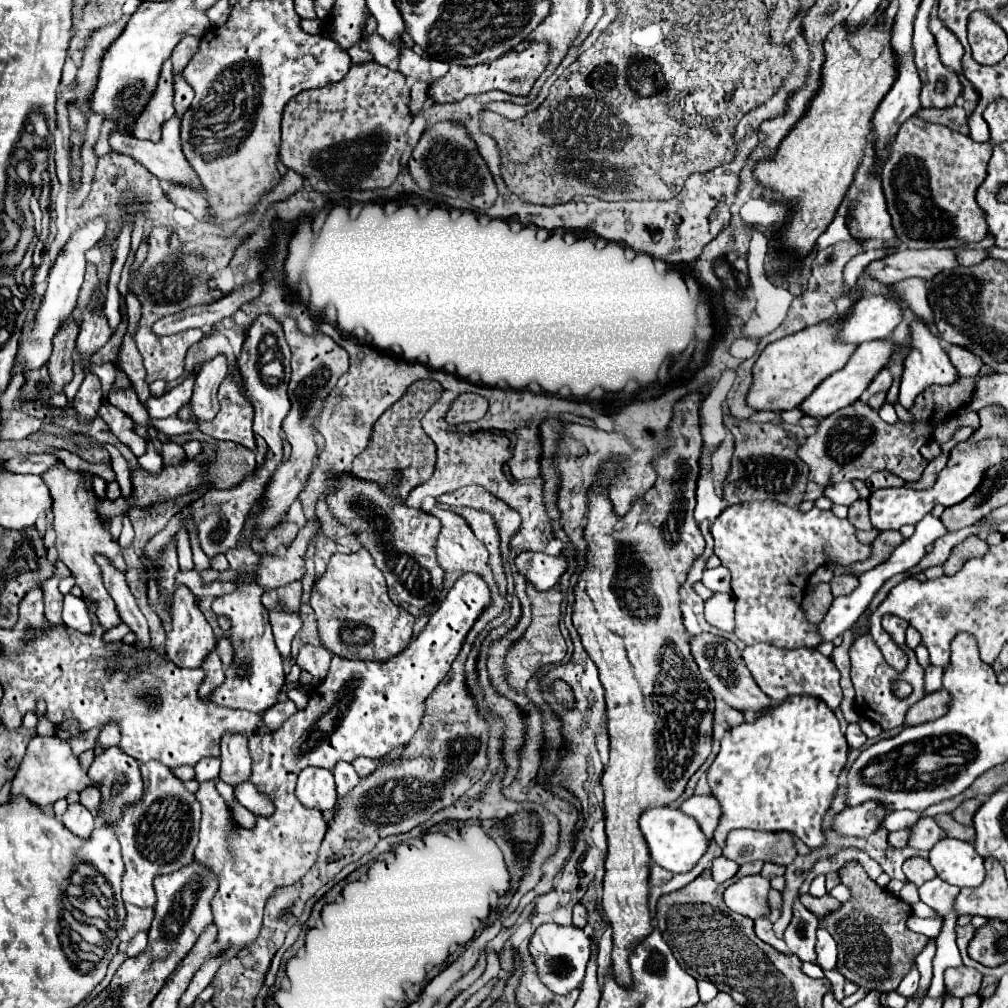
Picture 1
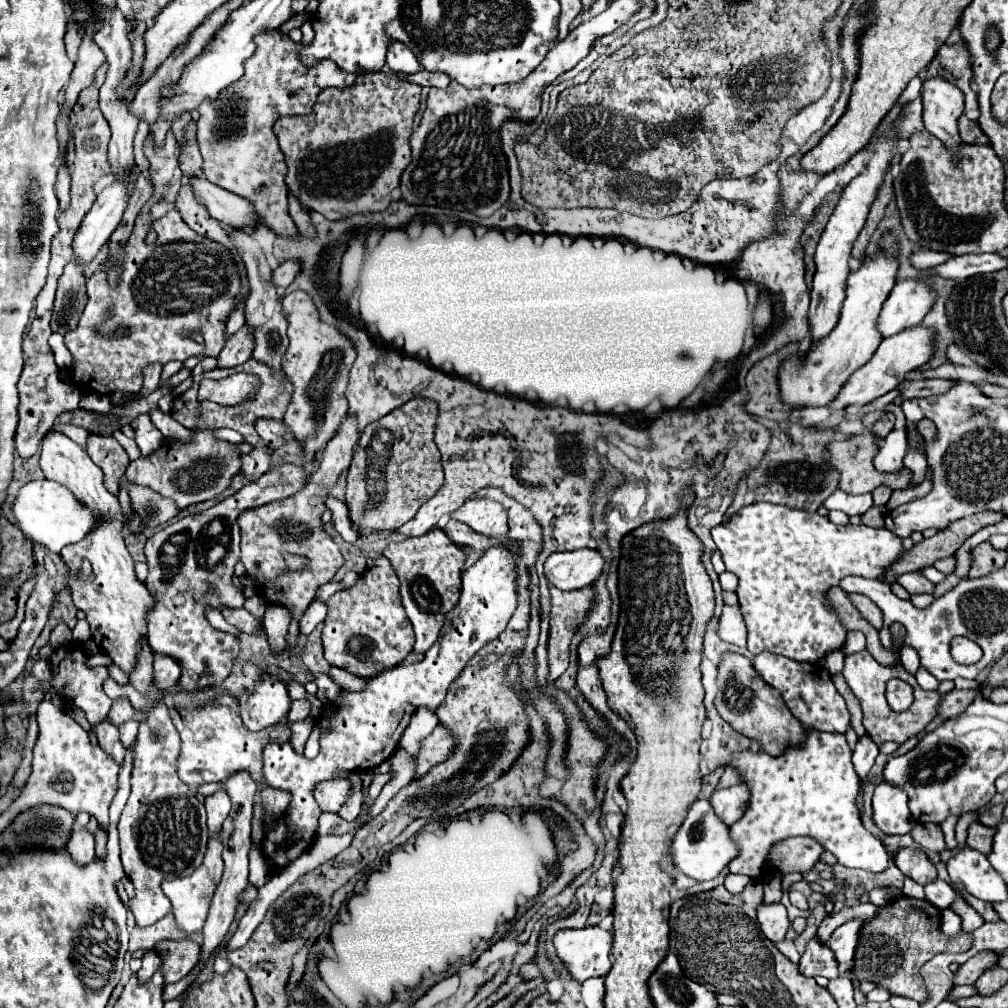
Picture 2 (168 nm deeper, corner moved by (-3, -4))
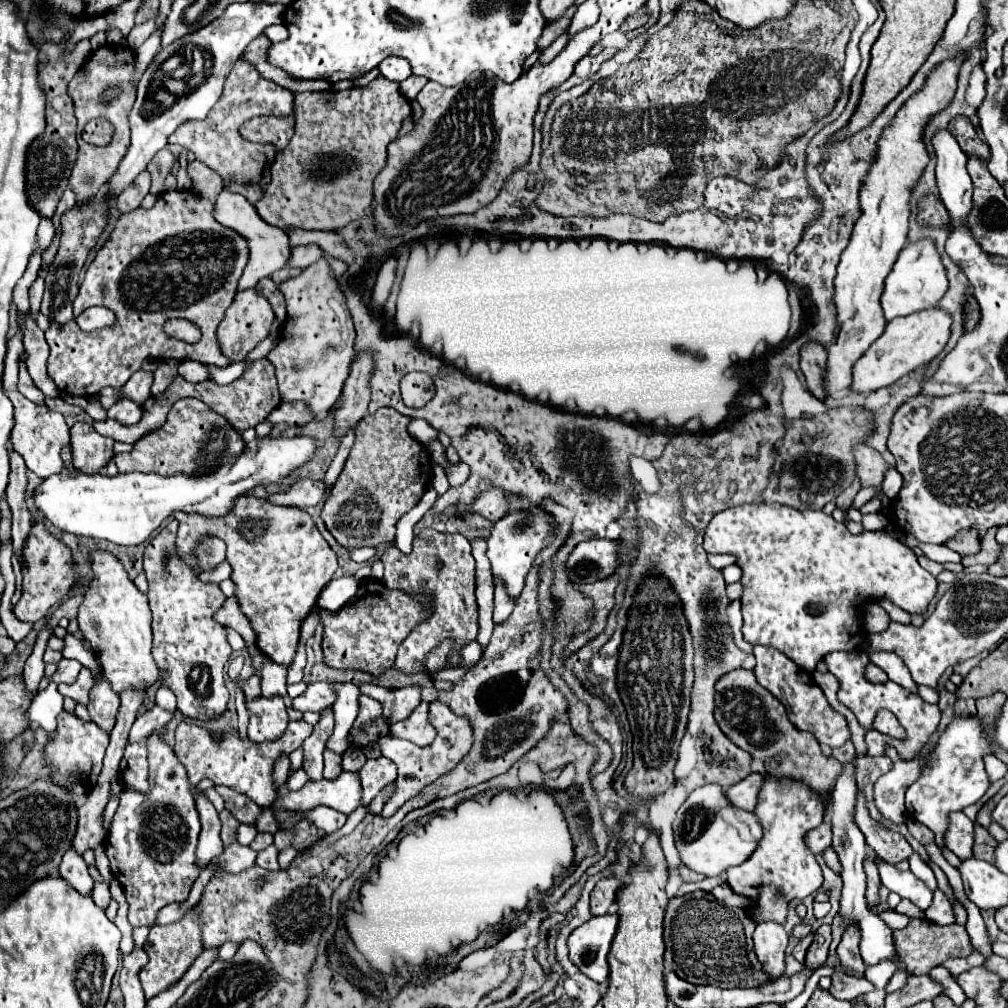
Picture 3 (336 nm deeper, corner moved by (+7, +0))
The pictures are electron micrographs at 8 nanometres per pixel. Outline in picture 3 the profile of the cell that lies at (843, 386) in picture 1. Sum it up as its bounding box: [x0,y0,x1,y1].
[851,308,951,392]

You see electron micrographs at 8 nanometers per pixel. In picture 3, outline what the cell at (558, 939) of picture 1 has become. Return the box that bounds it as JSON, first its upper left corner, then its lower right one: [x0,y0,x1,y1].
[567,914,617,984]

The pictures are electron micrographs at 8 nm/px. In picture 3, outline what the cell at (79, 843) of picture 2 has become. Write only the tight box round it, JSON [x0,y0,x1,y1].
[59,850,93,894]

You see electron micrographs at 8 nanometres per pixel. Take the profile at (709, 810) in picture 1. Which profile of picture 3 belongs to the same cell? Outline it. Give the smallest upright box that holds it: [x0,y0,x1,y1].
[725,774,763,812]

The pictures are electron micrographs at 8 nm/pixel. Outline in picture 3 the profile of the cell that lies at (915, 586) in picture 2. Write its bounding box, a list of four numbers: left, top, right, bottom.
[703,504,937,672]

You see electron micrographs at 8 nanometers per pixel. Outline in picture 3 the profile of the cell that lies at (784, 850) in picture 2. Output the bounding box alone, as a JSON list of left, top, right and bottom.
[805,820,831,854]

